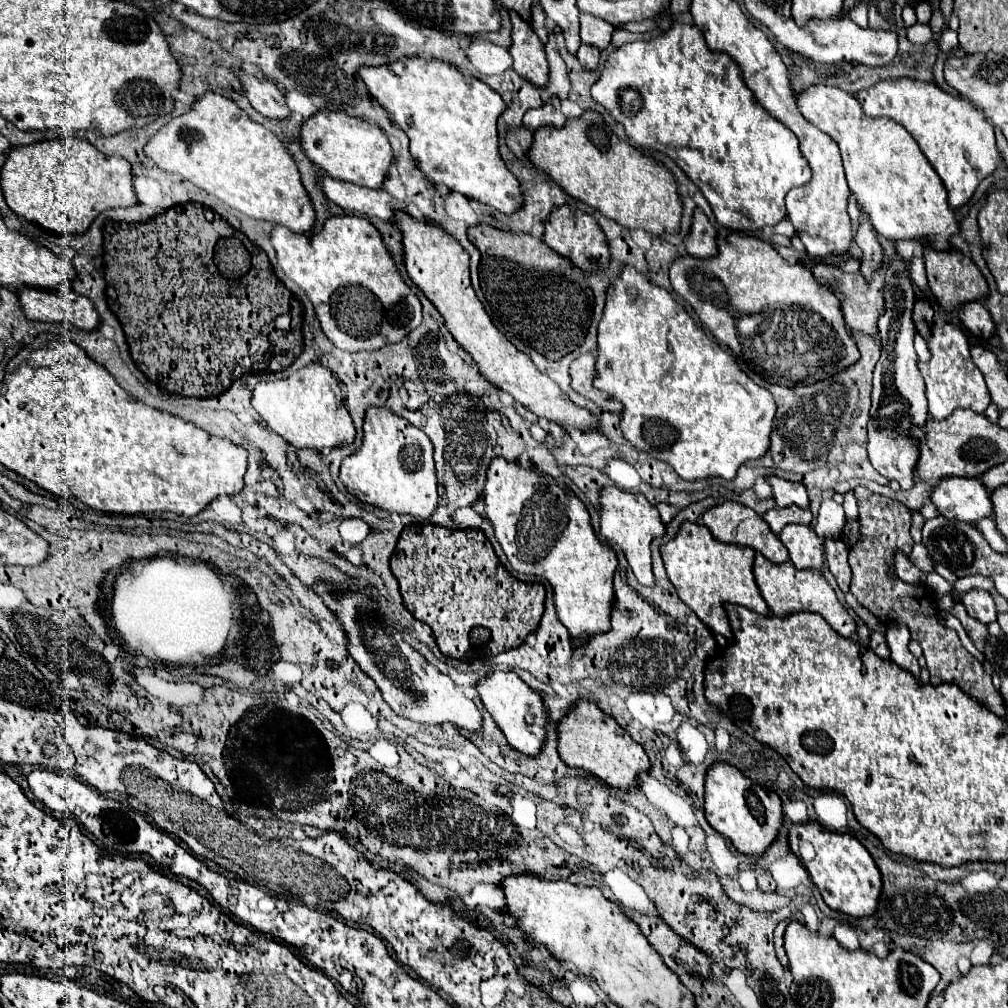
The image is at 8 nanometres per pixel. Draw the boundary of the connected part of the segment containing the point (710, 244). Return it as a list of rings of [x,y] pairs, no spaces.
[[[700,207],[694,209],[694,217],[692,217],[692,227],[690,233],[684,239],[686,251],[692,257],[700,257],[700,259],[708,259],[712,255],[716,255],[716,243],[714,243],[716,231],[710,225],[710,221],[706,219],[706,215],[702,213]]]

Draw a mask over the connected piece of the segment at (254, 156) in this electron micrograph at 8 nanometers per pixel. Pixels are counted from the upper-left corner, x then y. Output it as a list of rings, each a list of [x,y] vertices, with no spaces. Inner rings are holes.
[[[206,91],[188,113],[174,117],[152,135],[144,153],[160,169],[184,177],[252,219],[284,225],[294,233],[306,233],[314,225],[312,203],[286,147],[272,131],[254,123],[234,101],[222,95]]]

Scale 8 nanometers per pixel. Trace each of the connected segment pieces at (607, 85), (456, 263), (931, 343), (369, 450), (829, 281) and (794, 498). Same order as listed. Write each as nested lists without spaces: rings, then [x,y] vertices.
[[[676,23],[662,37],[650,39],[650,41],[626,43],[620,49],[616,49],[614,53],[610,53],[608,55],[608,61],[606,61],[606,65],[602,69],[600,79],[592,87],[592,97],[594,97],[596,103],[600,103],[602,107],[606,107],[606,111],[626,129],[628,143],[632,147],[654,149],[654,151],[660,151],[660,153],[668,155],[688,175],[688,179],[702,191],[702,195],[708,199],[708,203],[710,203],[710,207],[714,211],[716,221],[720,225],[724,225],[724,227],[734,229],[734,231],[756,231],[756,229],[762,229],[766,225],[774,227],[776,223],[780,223],[786,217],[786,205],[784,205],[786,193],[790,189],[794,189],[794,187],[806,185],[812,179],[812,171],[810,171],[808,161],[804,159],[804,155],[800,151],[800,145],[798,145],[796,135],[788,127],[780,125],[774,117],[770,117],[770,113],[756,101],[756,97],[752,95],[752,91],[746,87],[744,77],[740,77],[740,67],[736,67],[736,63],[732,61],[732,57],[726,55],[726,53],[718,53],[718,51],[708,49],[702,33],[694,25]]]
[[[396,211],[396,219],[392,219],[392,223],[402,233],[404,267],[410,279],[438,309],[446,329],[452,333],[456,343],[476,361],[482,377],[486,377],[498,389],[510,393],[518,403],[522,403],[538,417],[544,417],[562,427],[594,429],[596,419],[586,409],[574,405],[550,377],[536,369],[528,355],[518,351],[502,333],[498,333],[470,285],[468,253],[460,247],[460,243],[456,243],[448,231],[440,231],[440,227],[436,227],[432,221],[418,221],[406,211]]]
[[[946,323],[944,327],[932,329],[932,337],[928,339],[928,347],[932,353],[932,359],[928,363],[920,363],[920,373],[926,383],[926,397],[928,397],[928,415],[932,419],[946,419],[956,409],[972,409],[974,413],[984,413],[990,405],[990,395],[984,383],[982,373],[972,363],[970,357],[970,343],[966,333],[954,325]]]
[[[368,407],[362,447],[342,461],[340,481],[360,503],[374,505],[386,513],[430,519],[438,505],[432,451],[430,439],[406,419],[384,407]]]
[[[818,265],[818,267],[812,269],[812,275],[820,285],[830,285],[836,291],[840,307],[842,307],[844,321],[846,321],[846,327],[850,331],[866,333],[866,335],[876,337],[876,333],[878,333],[876,321],[878,321],[878,315],[882,313],[882,307],[884,307],[884,299],[882,299],[884,279],[882,279],[882,275],[876,275],[870,281],[870,285],[864,281],[864,277],[860,273],[858,275],[846,275],[844,271],[840,271],[838,267],[832,267],[832,265]]]
[[[770,475],[766,477],[768,485],[772,487],[774,493],[774,501],[778,507],[788,507],[788,505],[798,505],[802,509],[808,507],[808,495],[806,495],[806,487],[802,483],[794,483],[794,481],[786,481],[782,477]]]

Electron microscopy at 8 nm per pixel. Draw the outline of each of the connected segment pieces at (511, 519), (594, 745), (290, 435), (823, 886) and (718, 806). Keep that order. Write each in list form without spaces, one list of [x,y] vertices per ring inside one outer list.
[[[498,457],[492,459],[488,467],[484,505],[486,505],[486,517],[490,519],[496,539],[502,545],[512,569],[516,569],[522,575],[544,577],[552,585],[556,613],[562,625],[570,631],[570,635],[574,639],[590,639],[592,635],[608,631],[612,603],[614,603],[612,577],[618,567],[618,559],[608,545],[596,539],[584,503],[566,485],[554,481],[552,477],[542,475],[536,469],[522,469],[518,463],[508,463],[506,459]]]
[[[580,699],[568,713],[568,717],[558,725],[558,737],[560,737],[560,757],[566,765],[584,769],[592,773],[594,777],[602,779],[610,789],[616,789],[618,793],[628,793],[634,787],[638,787],[640,773],[648,773],[652,769],[652,763],[642,749],[640,743],[636,743],[618,723],[614,717],[600,711],[594,703]]]
[[[320,361],[292,373],[286,379],[264,381],[254,387],[252,405],[266,425],[298,449],[334,449],[354,443],[354,423],[344,405],[342,385]]]
[[[810,821],[806,825],[794,825],[790,829],[788,841],[792,853],[800,857],[802,865],[810,873],[814,885],[830,909],[858,919],[868,917],[872,911],[876,911],[876,903],[882,891],[880,869],[876,867],[868,849],[854,835],[830,833],[822,829],[818,821]]]
[[[716,763],[708,771],[704,797],[706,797],[704,813],[706,813],[708,823],[718,833],[726,835],[732,841],[732,845],[748,857],[760,857],[760,851],[768,849],[768,843],[776,839],[784,823],[784,811],[782,811],[780,797],[774,791],[766,791],[754,785],[736,767],[726,765],[726,763]]]

